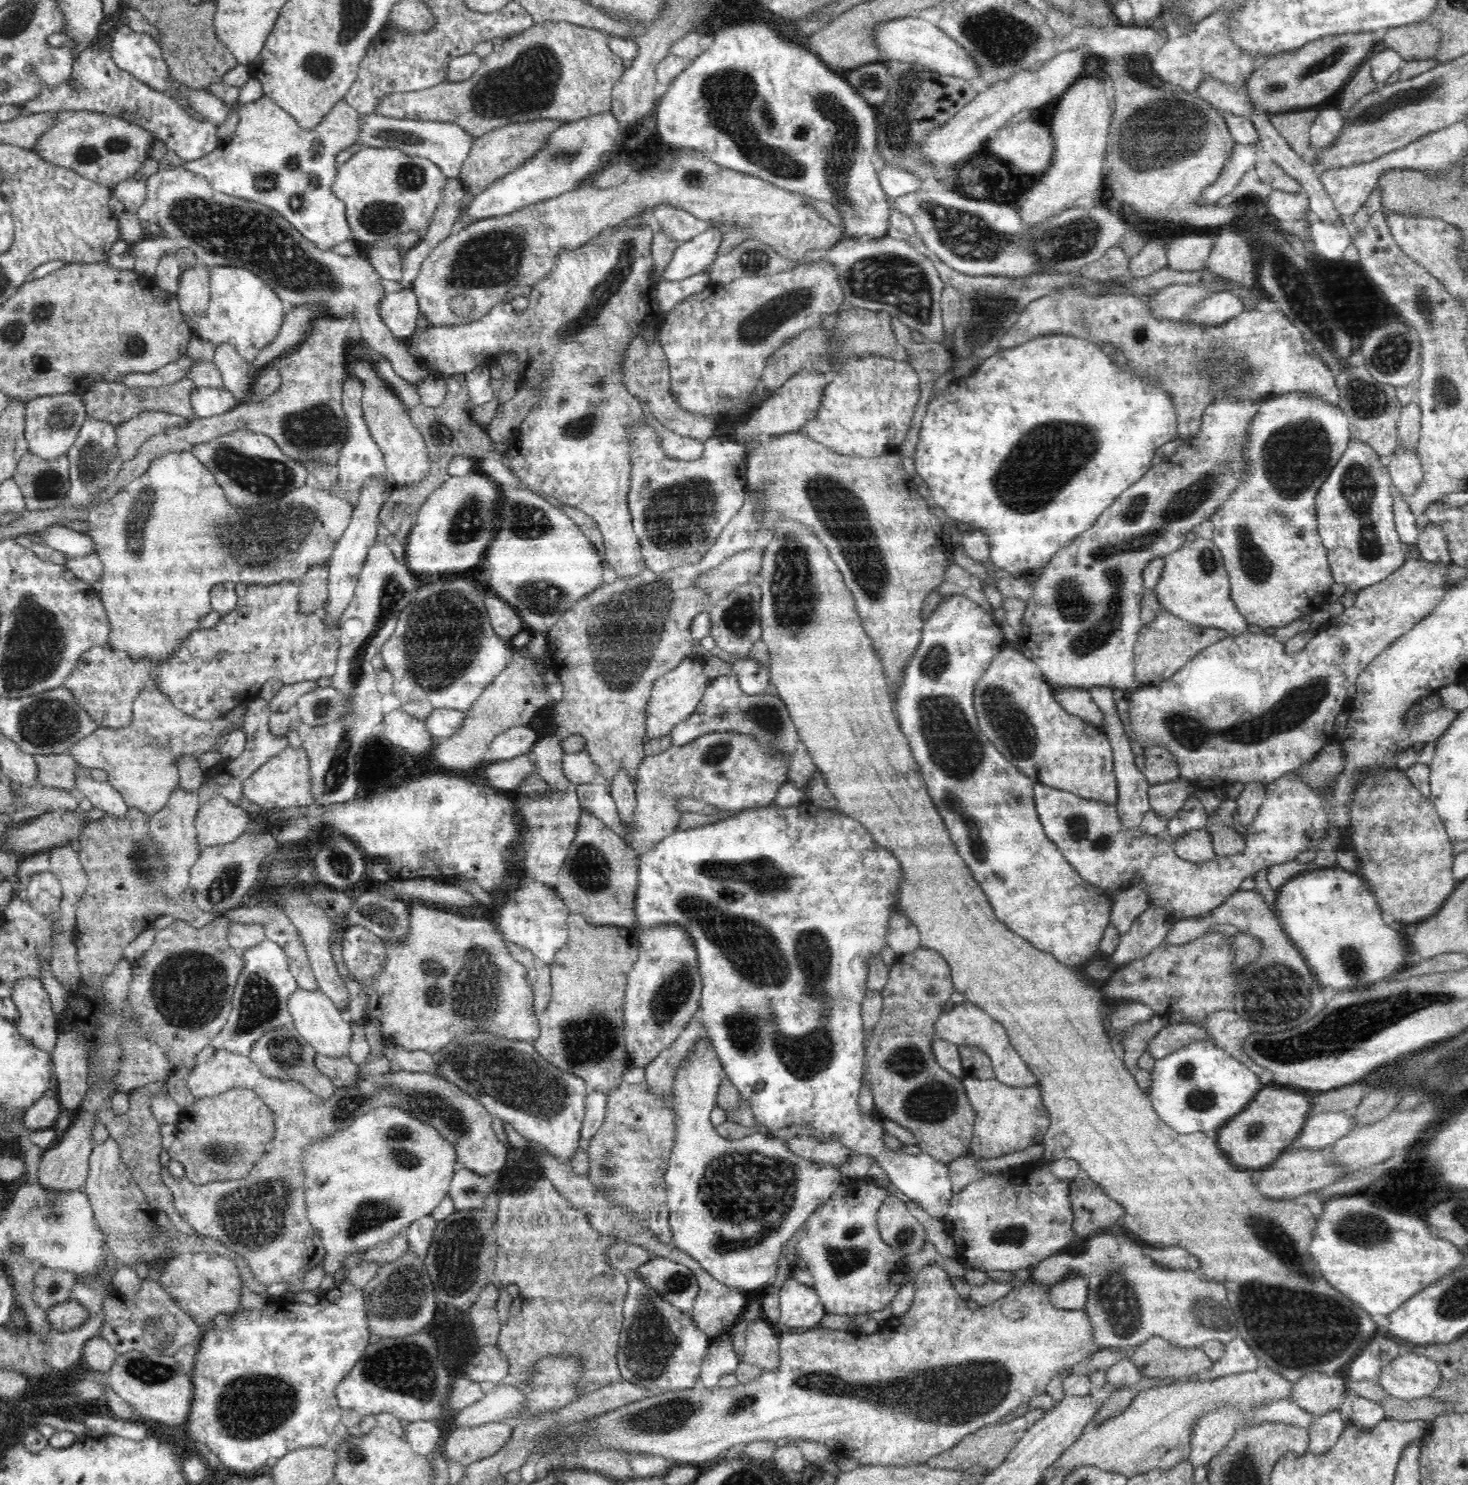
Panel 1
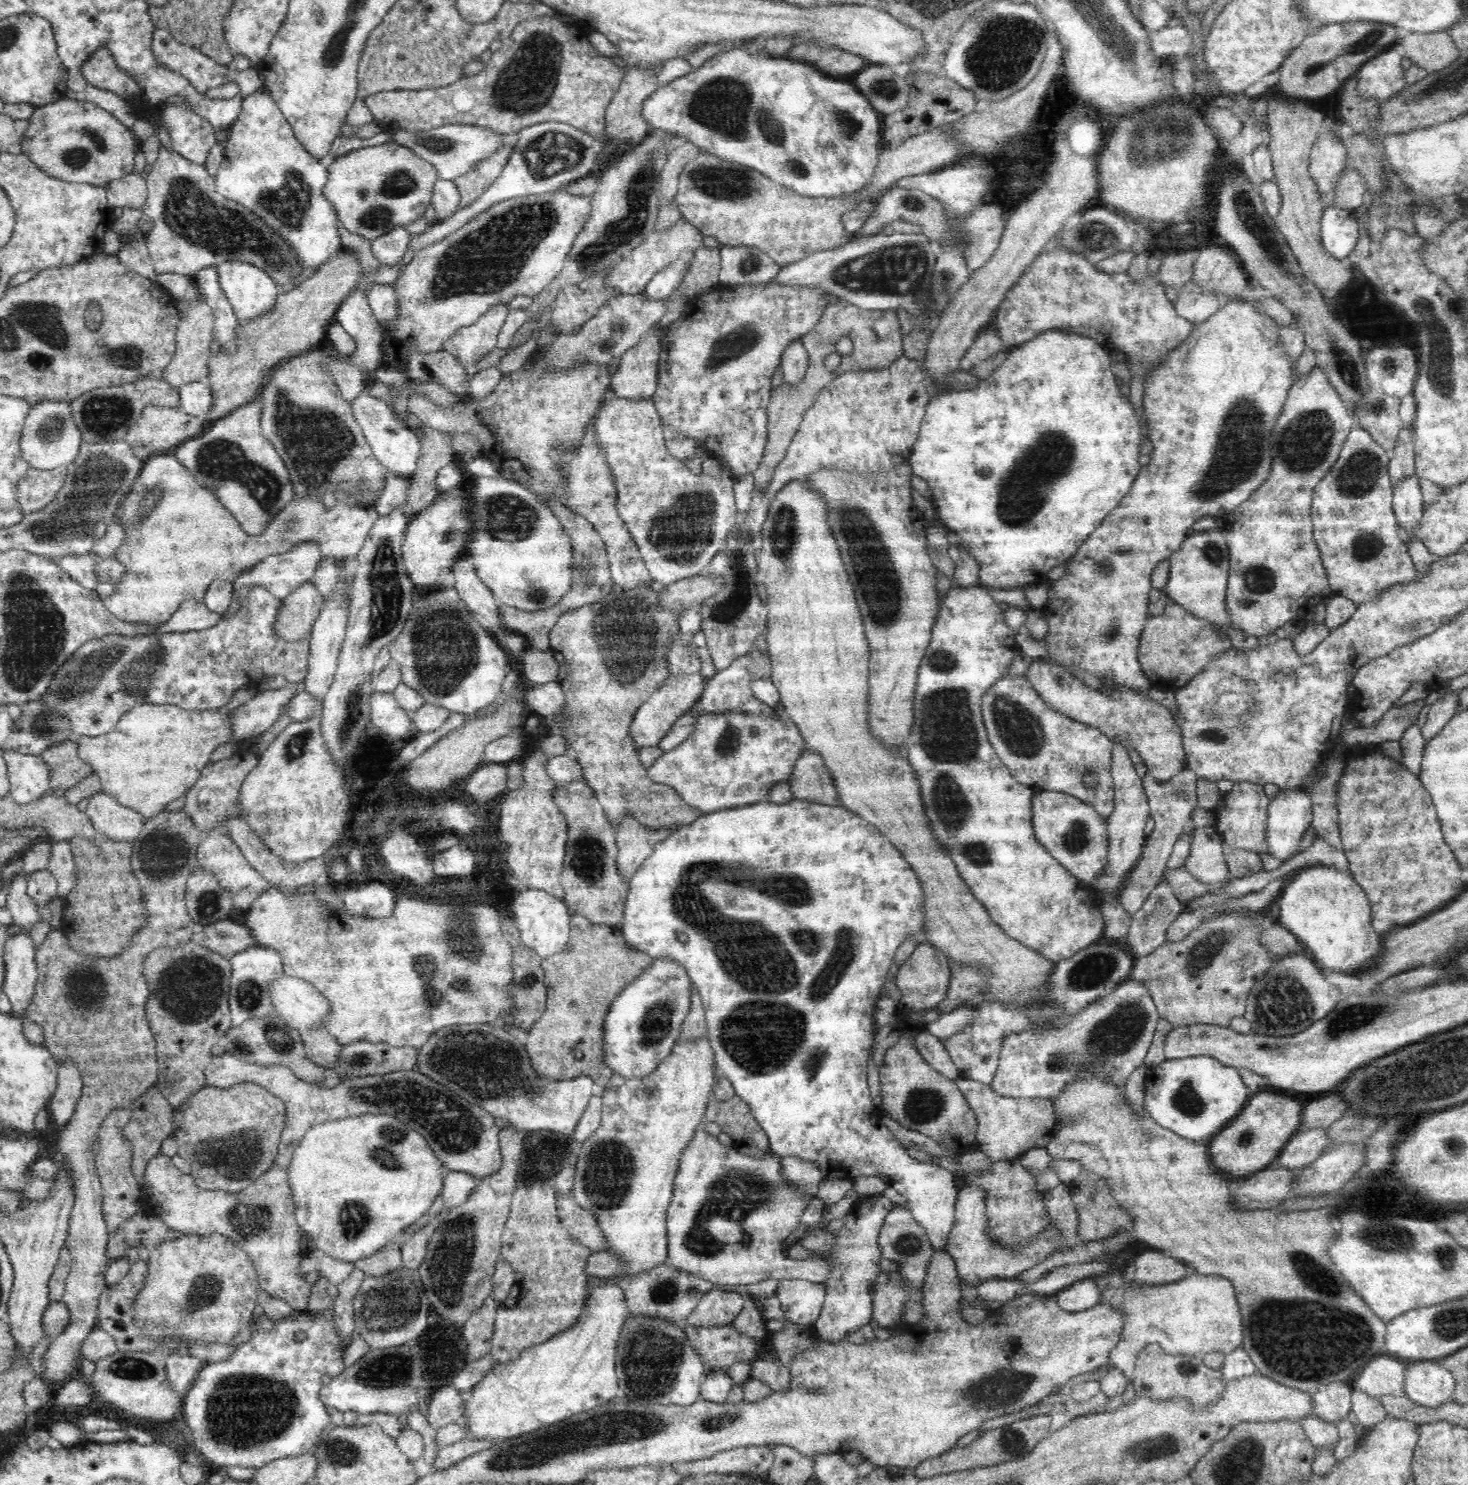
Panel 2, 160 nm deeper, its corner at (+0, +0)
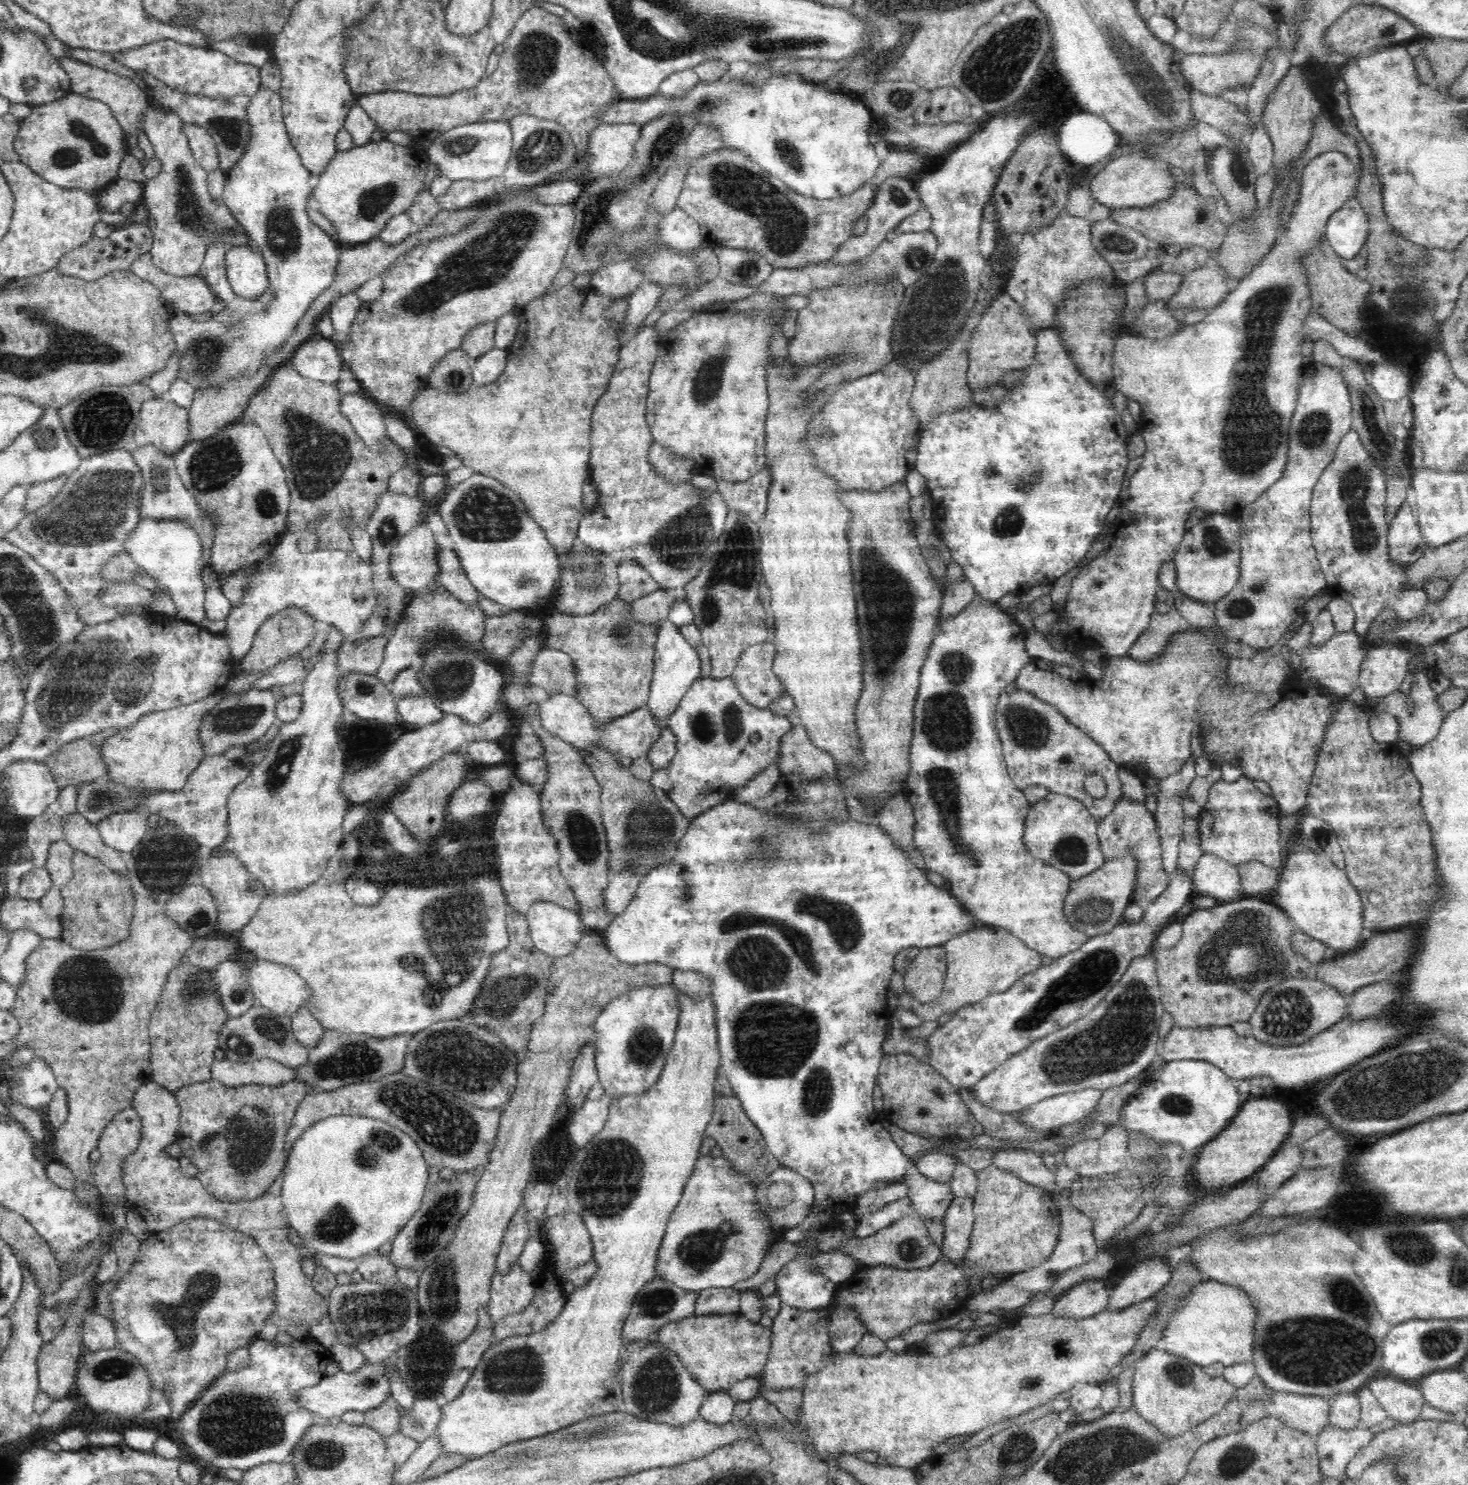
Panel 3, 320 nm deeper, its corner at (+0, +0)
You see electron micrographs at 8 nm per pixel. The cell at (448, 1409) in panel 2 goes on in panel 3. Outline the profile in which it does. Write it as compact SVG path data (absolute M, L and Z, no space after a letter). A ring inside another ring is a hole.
M439 1397L416 1399L413 1409L401 1415L399 1431L419 1443L430 1438L440 1422L442 1403Z

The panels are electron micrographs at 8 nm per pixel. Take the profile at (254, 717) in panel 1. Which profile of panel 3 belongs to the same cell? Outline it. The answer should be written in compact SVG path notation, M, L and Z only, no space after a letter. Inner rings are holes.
M223 755L204 757L195 771L191 772L187 783L180 790L138 791L122 783L112 783L110 777L100 776L95 781L78 783L77 813L98 825L100 820L114 813L136 811L150 816L159 814L161 823L174 823L182 832L190 835L200 846L216 849L228 836L228 799L237 784L240 784L250 770L240 762L226 759Z

